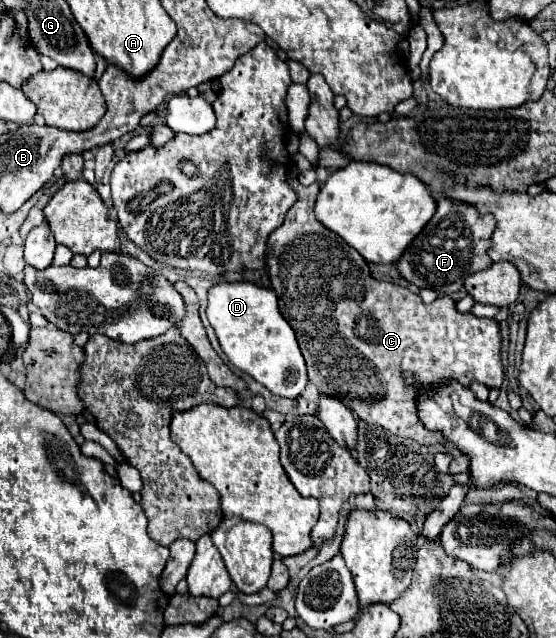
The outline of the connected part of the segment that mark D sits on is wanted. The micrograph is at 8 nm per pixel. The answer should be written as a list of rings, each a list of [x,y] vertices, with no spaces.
[[[220,282],[208,290],[208,322],[230,360],[240,372],[252,376],[272,394],[298,398],[308,384],[304,356],[294,330],[278,310],[278,296],[272,288],[252,282]]]

